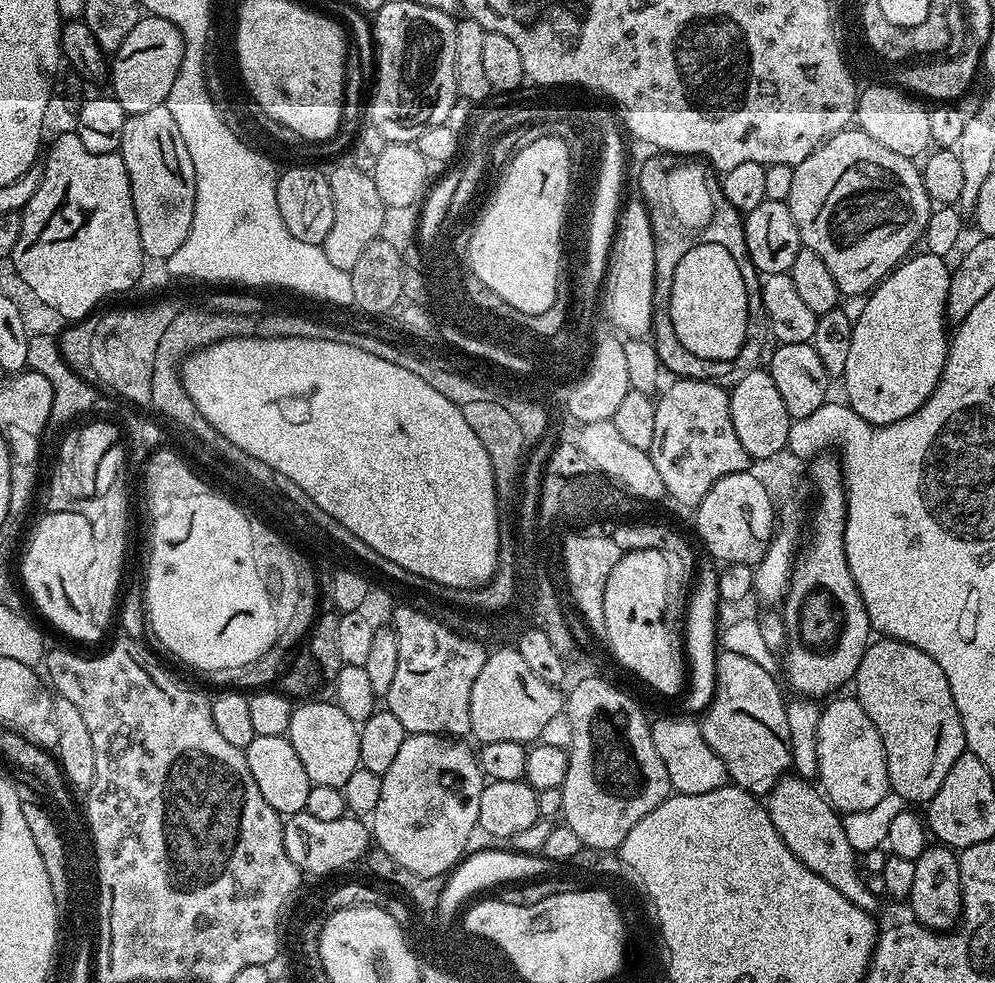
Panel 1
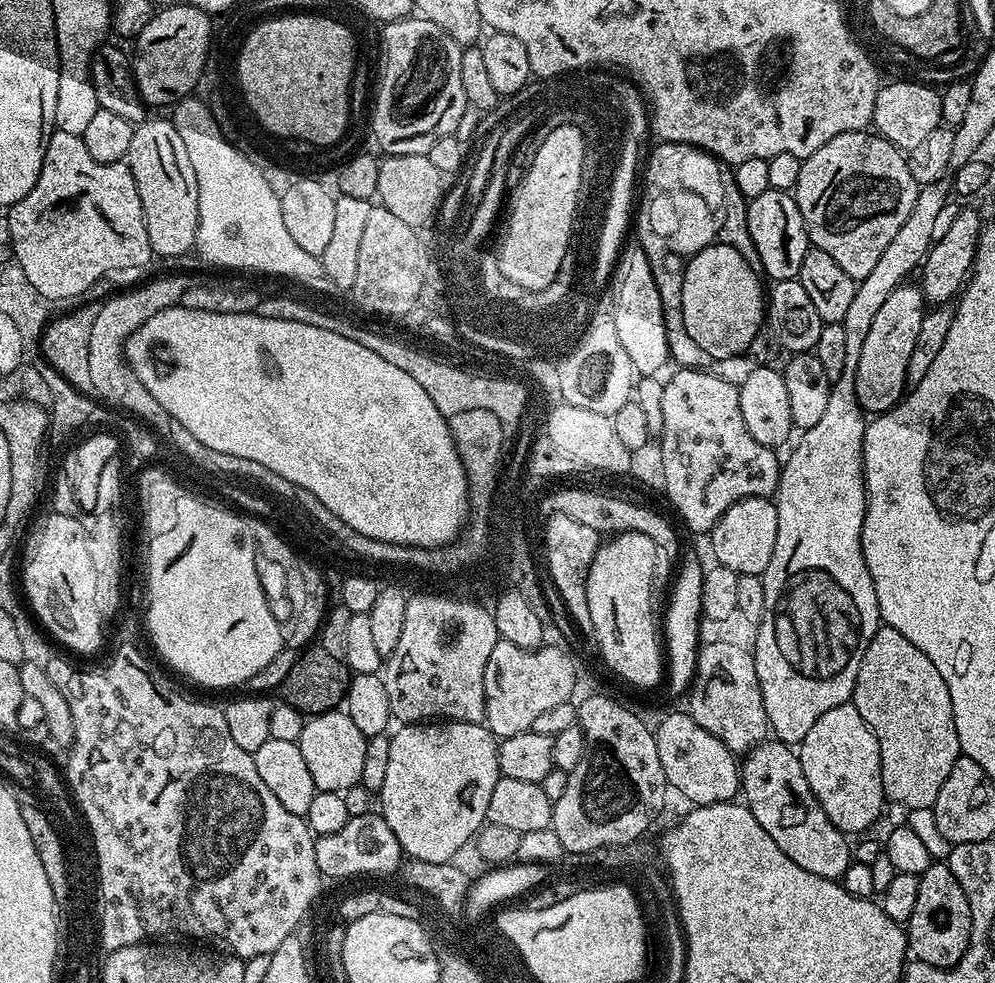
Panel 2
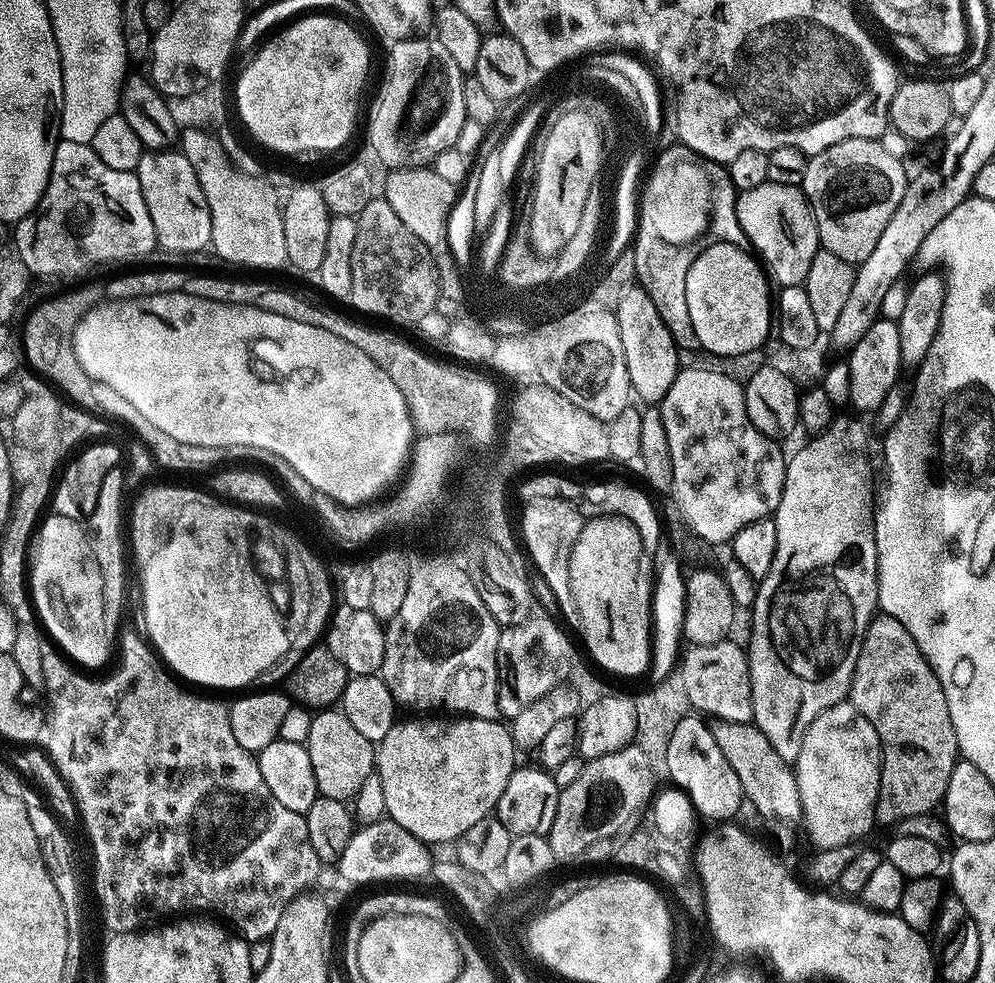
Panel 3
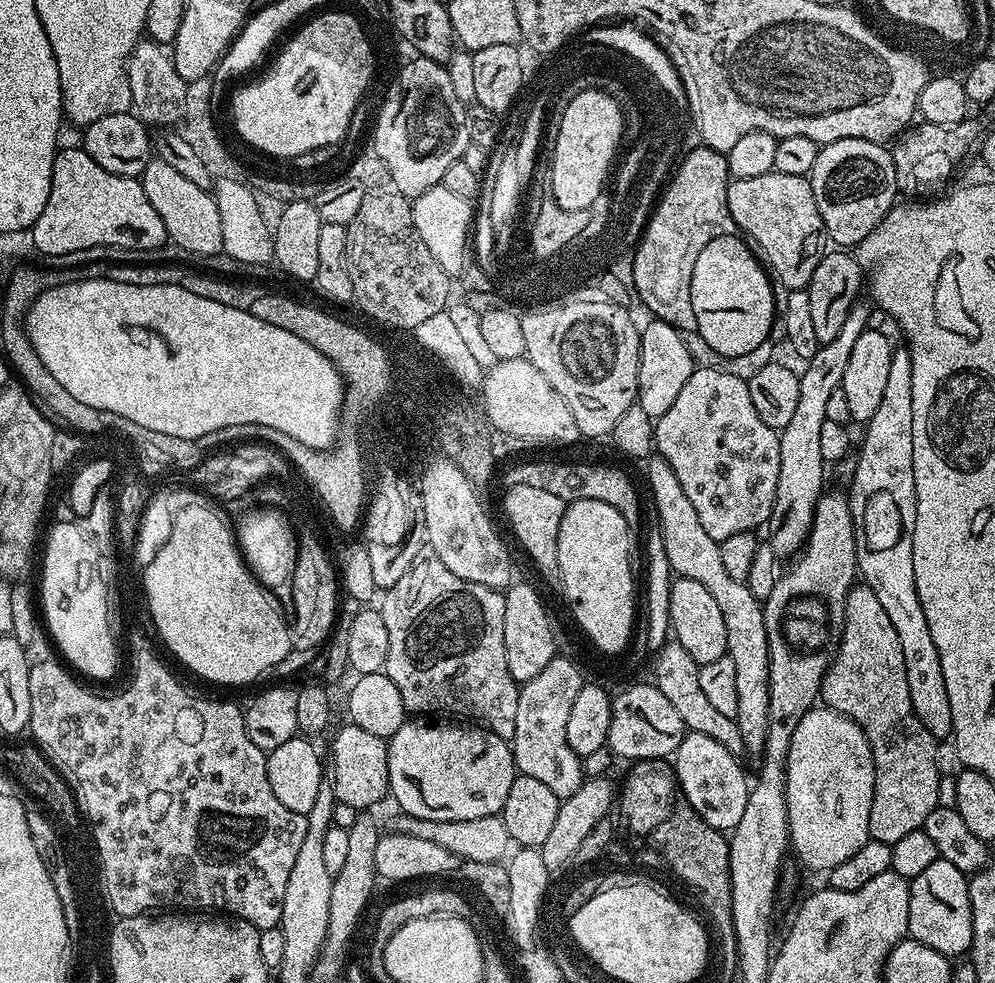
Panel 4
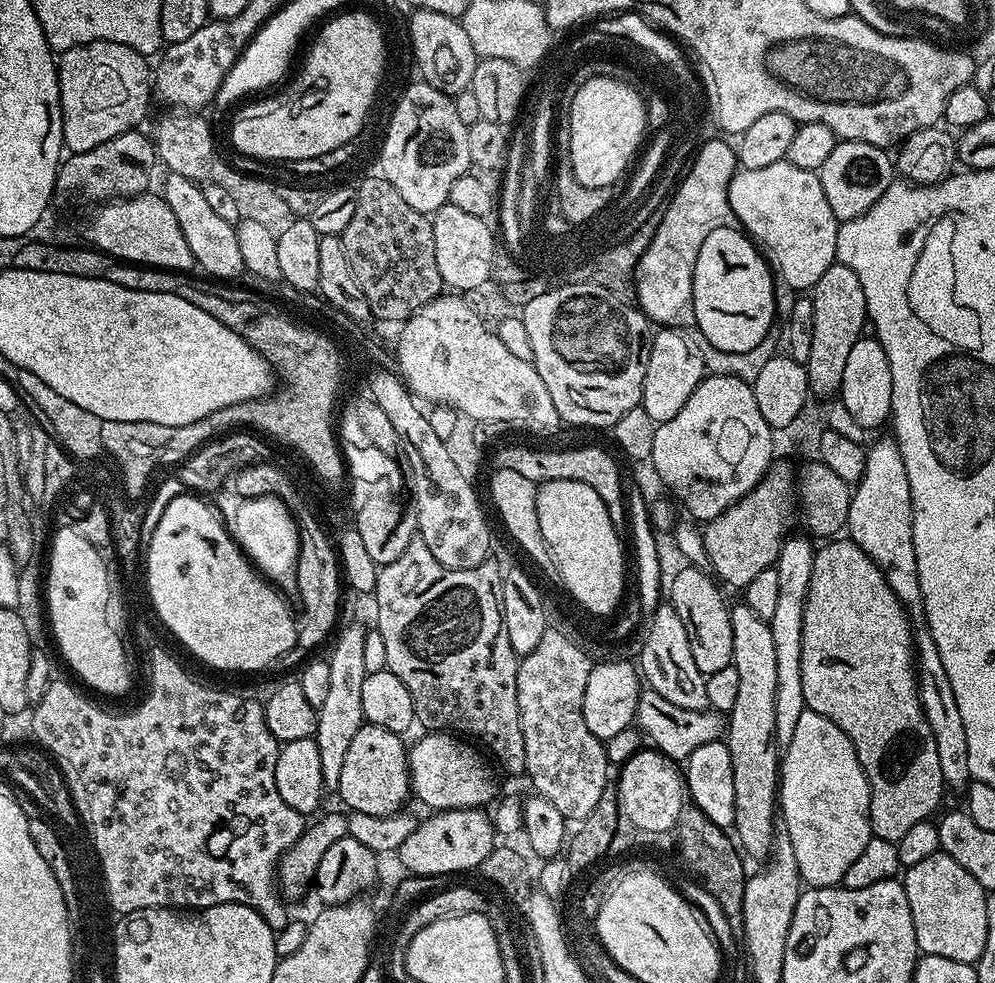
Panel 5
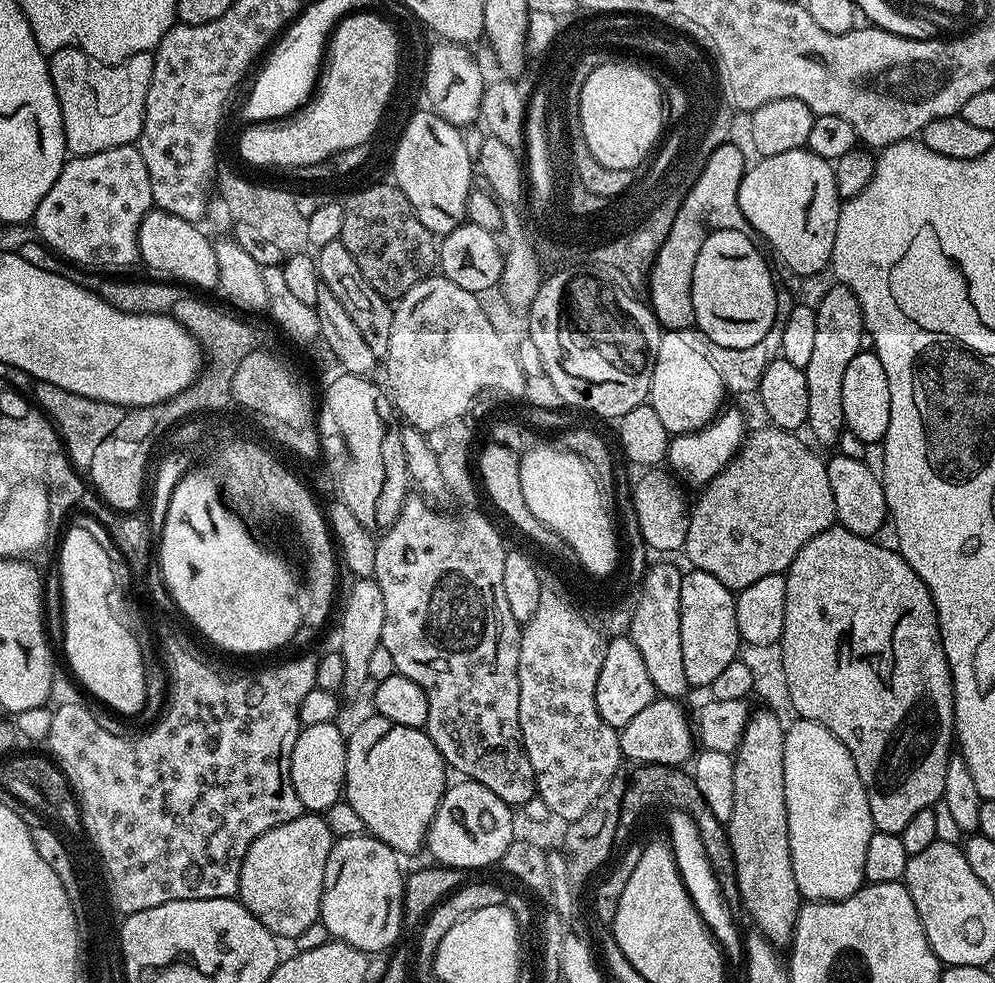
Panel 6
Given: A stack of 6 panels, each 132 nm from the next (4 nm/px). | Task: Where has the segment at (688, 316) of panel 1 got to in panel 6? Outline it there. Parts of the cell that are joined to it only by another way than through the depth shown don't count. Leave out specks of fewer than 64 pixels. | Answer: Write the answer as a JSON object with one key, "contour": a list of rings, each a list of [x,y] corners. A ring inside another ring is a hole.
{"contour":[[[711,232],[698,250],[692,275],[692,315],[695,327],[704,331],[709,344],[750,347],[762,342],[775,322],[777,285],[768,284],[772,272],[756,249],[757,241],[748,232]]]}

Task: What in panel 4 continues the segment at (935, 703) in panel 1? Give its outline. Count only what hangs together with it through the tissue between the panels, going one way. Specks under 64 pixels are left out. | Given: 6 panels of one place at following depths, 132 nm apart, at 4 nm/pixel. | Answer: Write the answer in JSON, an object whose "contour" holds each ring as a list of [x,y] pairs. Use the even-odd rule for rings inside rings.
{"contour":[[[866,586],[853,587],[848,596],[844,611],[844,630],[840,633],[840,646],[836,649],[832,665],[820,684],[819,699],[838,714],[850,718],[864,731],[872,747],[876,781],[874,798],[870,806],[870,826],[868,834],[871,839],[894,845],[905,834],[919,832],[923,829],[927,815],[941,803],[940,768],[936,765],[937,737],[930,734],[918,722],[914,706],[910,702],[910,686],[906,684],[906,662],[902,662],[902,646],[898,642],[898,630],[890,626],[886,610],[878,602],[874,590]]]}

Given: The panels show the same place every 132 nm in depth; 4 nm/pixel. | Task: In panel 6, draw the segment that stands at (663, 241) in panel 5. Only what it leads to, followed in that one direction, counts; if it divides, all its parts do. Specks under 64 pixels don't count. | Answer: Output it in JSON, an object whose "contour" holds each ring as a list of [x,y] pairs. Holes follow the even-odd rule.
{"contour":[[[727,142],[710,153],[705,168],[694,182],[693,188],[685,195],[674,226],[657,252],[646,289],[651,310],[661,329],[668,331],[669,328],[672,332],[680,332],[683,328],[693,327],[692,275],[694,262],[698,262],[698,250],[702,250],[702,242],[706,242],[711,232],[718,230],[749,231],[748,219],[738,206],[738,190],[745,171],[741,151]]]}

